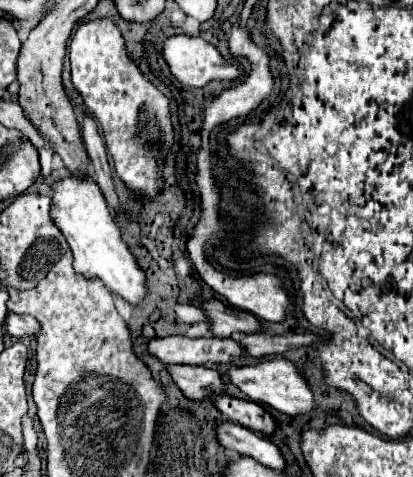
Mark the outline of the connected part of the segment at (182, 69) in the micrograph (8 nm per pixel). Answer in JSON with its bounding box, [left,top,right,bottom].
[160,35,242,87]

